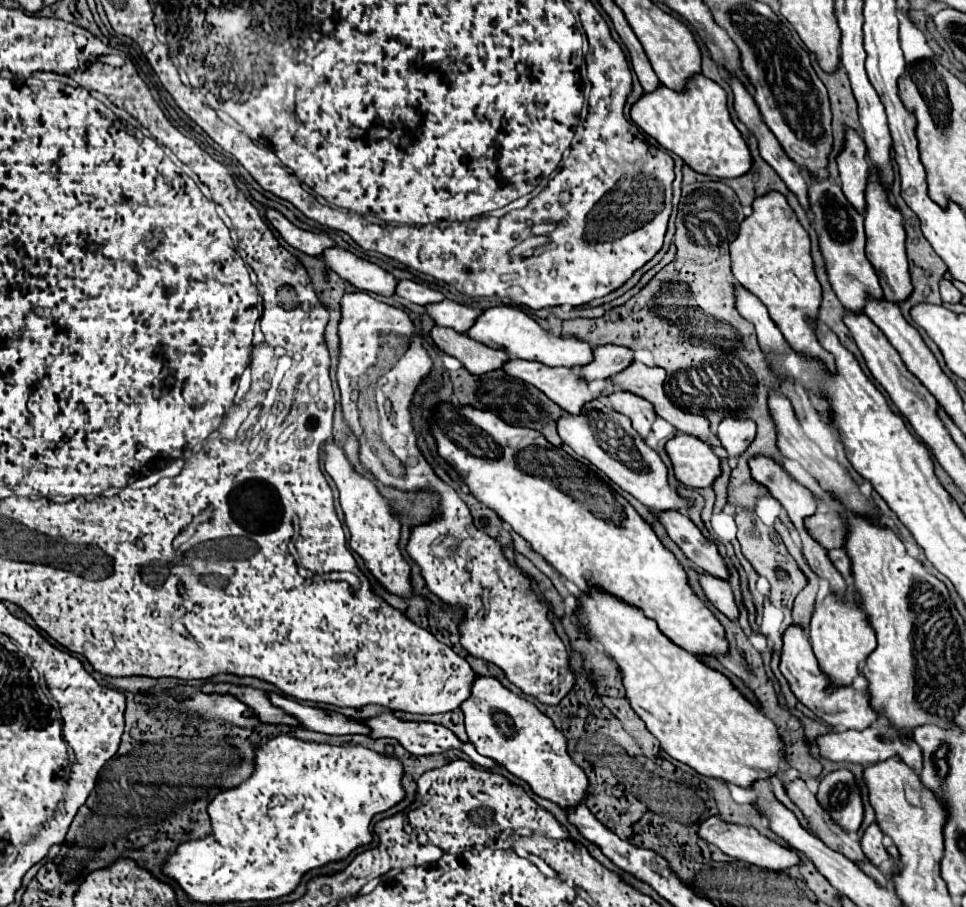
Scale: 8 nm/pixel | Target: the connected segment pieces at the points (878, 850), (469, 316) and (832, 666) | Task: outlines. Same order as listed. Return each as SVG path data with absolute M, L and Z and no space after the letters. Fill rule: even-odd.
M874 822L874 824L870 824L870 826L864 830L864 836L862 836L862 840L860 840L864 854L870 858L870 862L872 862L874 866L880 866L884 860L890 858L888 852L886 852L886 848L884 848L884 844L882 844L882 836L884 836L884 834L882 834L880 826Z
M442 300L442 302L436 302L434 306L424 306L424 310L438 326L448 326L458 332L466 332L480 314L480 310L468 308L452 300Z
M826 596L820 606L816 606L810 620L810 640L814 648L814 656L818 660L820 670L830 680L830 690L834 686L850 686L852 680L860 674L858 664L866 660L866 656L874 650L876 638L870 628L864 612L852 600L840 600L836 596Z

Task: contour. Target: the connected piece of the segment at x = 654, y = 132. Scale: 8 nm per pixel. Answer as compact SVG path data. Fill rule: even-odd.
M694 74L694 78L686 82L684 90L678 92L664 84L658 84L654 92L644 92L632 106L630 118L646 134L656 138L660 146L678 154L692 170L700 174L738 178L752 166L750 150L728 116L726 92L702 74Z

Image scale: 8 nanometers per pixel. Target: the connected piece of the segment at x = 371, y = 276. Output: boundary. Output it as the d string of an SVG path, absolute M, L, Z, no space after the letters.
M332 246L322 252L322 258L330 270L334 270L340 278L348 280L358 290L384 294L384 296L394 294L396 278L392 274L384 272L380 266L376 266L364 258L358 258L350 250Z

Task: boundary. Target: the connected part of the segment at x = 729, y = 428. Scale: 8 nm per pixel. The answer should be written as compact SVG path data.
M724 418L718 426L718 438L728 458L738 458L746 452L756 436L756 426L752 420L736 420Z

